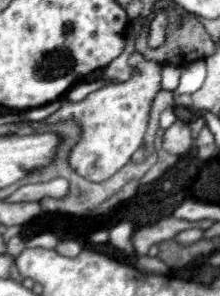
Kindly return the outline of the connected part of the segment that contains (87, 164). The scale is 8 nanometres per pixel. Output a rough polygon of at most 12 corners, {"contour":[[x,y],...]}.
{"contour":[[134,53],[136,73],[46,121],[76,119],[72,169],[104,181],[140,147],[160,67]]}

